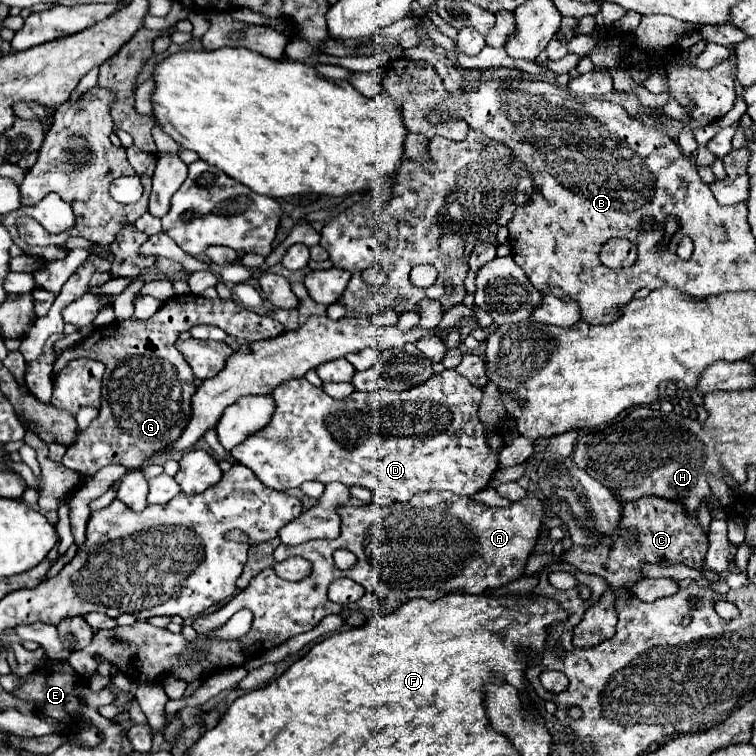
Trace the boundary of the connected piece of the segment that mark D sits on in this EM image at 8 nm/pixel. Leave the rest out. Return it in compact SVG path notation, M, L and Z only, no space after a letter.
M444 370L440 374L432 374L424 384L414 386L410 390L404 392L392 392L392 390L378 390L378 392L352 392L348 398L344 400L334 400L328 394L322 392L322 388L312 386L306 378L298 378L298 380L288 380L286 384L280 384L278 388L274 388L272 392L274 400L276 400L276 412L270 420L268 426L264 426L262 430L258 430L256 434L252 434L248 440L244 440L242 444L234 446L230 450L230 454L244 464L246 468L250 468L258 480L262 484L266 484L272 490L290 490L290 488L298 488L302 482L306 480L318 480L322 484L328 482L342 482L346 486L366 486L372 490L372 494L376 496L388 496L396 502L406 502L410 500L414 494L418 492L428 492L428 490L448 490L454 492L458 496L474 496L478 490L484 490L490 482L490 478L494 476L494 472L498 470L498 452L494 452L486 442L488 442L488 428L480 422L478 418L478 408L480 408L480 400L482 400L482 390L472 386L468 378L460 376L456 370Z

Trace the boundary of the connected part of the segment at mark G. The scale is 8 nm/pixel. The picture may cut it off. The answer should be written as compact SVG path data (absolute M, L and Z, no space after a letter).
M196 294L172 296L146 322L130 318L106 328L96 328L80 342L80 346L66 348L54 364L54 374L76 356L86 356L106 364L102 380L104 408L100 408L100 416L78 436L76 444L66 450L62 458L66 468L88 476L106 464L142 468L156 452L166 450L174 440L178 440L178 434L182 434L182 428L190 422L190 400L196 386L192 368L186 364L182 354L174 350L174 342L180 332L198 324L220 326L226 334L248 342L270 340L284 332L280 322L270 316L258 316L234 300L206 300Z

